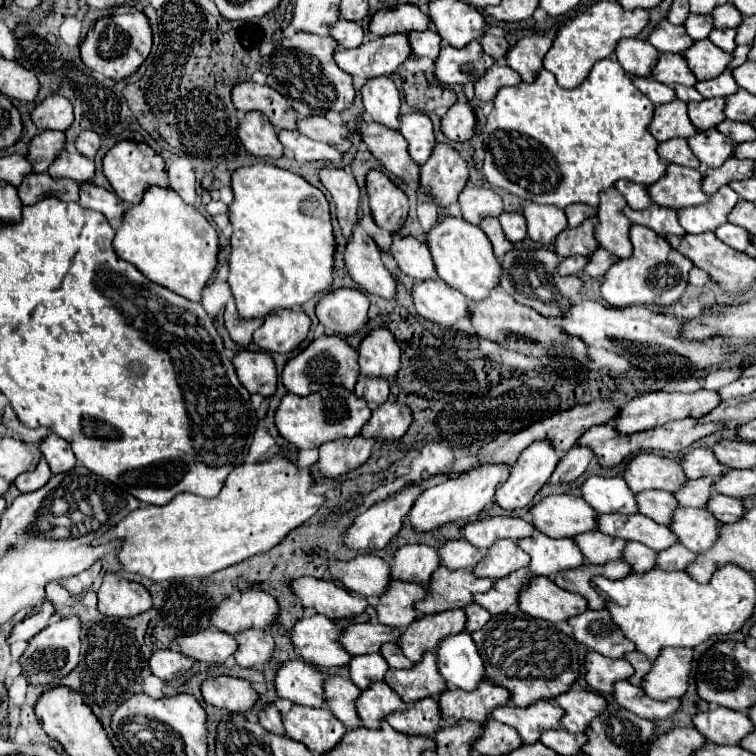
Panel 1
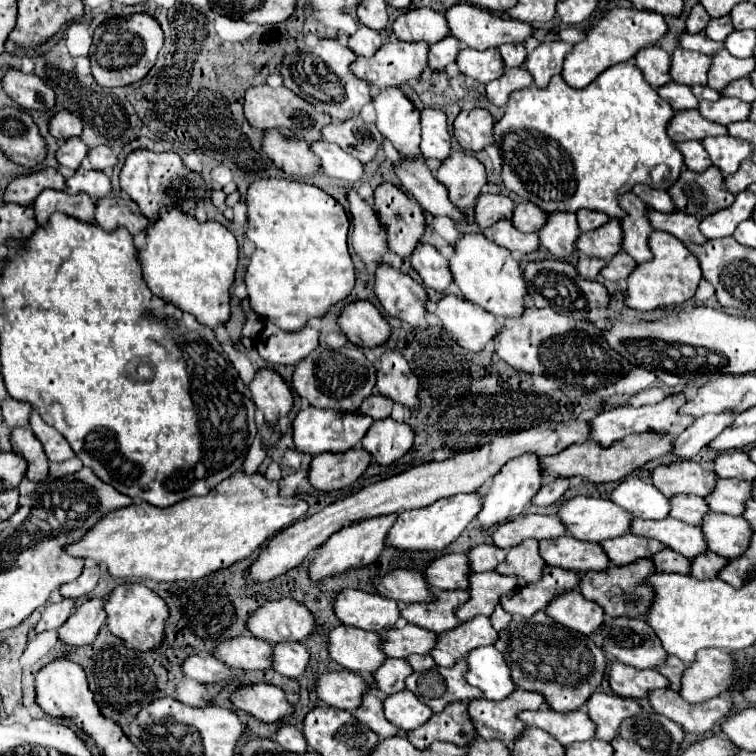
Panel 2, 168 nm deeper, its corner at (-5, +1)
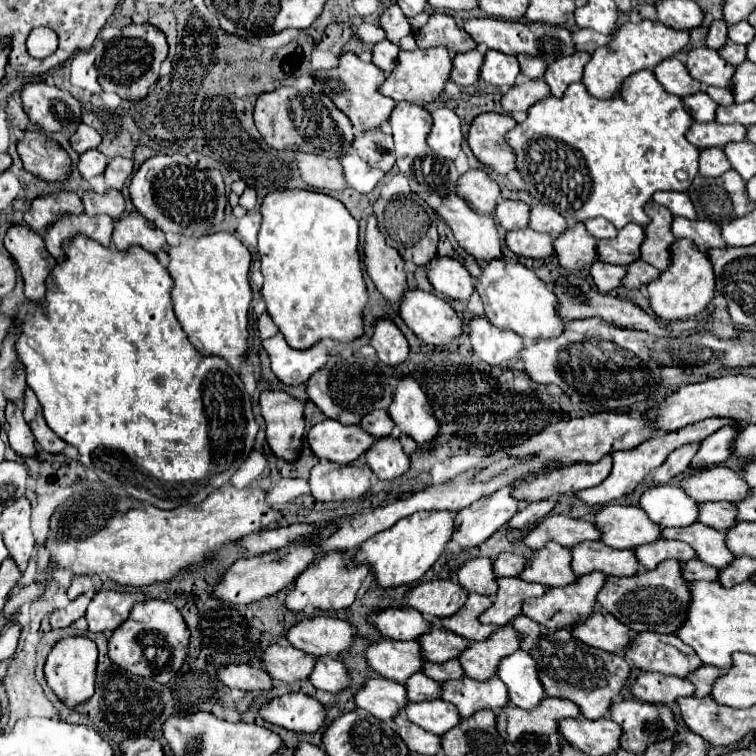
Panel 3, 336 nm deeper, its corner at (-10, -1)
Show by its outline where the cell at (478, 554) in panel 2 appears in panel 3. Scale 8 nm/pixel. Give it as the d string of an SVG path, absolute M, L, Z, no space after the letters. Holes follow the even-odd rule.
M505 552L493 564L495 564L495 572L499 576L519 576L521 570L525 568L525 558Z

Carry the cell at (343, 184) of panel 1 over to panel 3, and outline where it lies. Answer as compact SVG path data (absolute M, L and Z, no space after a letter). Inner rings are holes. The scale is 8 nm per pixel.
M373 216L367 220L365 234L365 266L377 290L393 304L399 306L407 290L407 270L399 252L387 246Z

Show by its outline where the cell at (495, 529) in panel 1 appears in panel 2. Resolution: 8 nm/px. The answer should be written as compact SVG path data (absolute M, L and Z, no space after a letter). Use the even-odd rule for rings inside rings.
M524 514L518 516L516 520L508 520L504 524L500 524L494 534L494 546L498 548L510 548L520 544L526 538L558 538L564 536L566 528L562 526L562 522L556 516L540 516L540 514Z

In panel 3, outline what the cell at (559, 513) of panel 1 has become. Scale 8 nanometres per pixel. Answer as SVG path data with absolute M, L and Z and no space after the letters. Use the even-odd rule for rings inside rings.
M603 506L595 514L595 526L603 532L601 542L617 550L643 546L661 536L661 528L635 506Z

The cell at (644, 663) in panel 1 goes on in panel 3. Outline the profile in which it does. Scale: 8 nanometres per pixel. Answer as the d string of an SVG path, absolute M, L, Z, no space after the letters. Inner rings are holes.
M701 666L699 672L689 674L689 680L697 686L695 696L697 696L697 698L709 696L709 694L711 694L711 686L715 684L715 678L721 676L721 674L723 674L723 672L721 672L719 668L713 668L713 666Z

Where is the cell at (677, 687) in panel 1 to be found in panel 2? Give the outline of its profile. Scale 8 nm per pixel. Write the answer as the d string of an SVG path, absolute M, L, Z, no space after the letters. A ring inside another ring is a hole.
M718 648L698 650L692 664L686 666L680 678L680 696L686 702L704 702L714 696L722 696L736 686L740 672L734 670L734 662L728 652Z

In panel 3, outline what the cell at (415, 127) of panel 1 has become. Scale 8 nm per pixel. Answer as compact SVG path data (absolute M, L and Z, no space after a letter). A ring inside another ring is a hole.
M437 108L433 114L433 130L427 138L429 146L443 158L455 160L461 152L463 132L459 116L449 108Z

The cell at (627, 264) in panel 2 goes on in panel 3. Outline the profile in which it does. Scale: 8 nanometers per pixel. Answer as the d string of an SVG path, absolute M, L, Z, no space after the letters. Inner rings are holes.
M637 260L627 268L627 276L623 278L623 286L625 288L641 288L645 284L649 284L651 280L655 280L661 272L657 268L653 268L651 264Z

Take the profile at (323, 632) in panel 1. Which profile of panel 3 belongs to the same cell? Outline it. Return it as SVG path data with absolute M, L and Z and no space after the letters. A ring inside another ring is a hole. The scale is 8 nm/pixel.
M379 640L367 648L369 666L383 678L405 682L411 674L423 670L423 652L417 640Z

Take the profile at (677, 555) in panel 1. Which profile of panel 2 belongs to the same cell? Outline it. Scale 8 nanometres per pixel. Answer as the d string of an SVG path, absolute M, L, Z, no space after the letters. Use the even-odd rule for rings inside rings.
M706 550L706 552L702 552L702 556L696 556L694 560L690 560L690 576L694 576L694 578L714 578L726 562L728 562L726 558Z

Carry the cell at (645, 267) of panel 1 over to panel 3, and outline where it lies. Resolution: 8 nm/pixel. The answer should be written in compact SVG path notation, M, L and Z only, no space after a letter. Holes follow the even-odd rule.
M677 240L671 250L673 250L673 264L665 272L661 272L657 280L649 282L651 286L647 286L649 304L653 312L667 322L697 316L707 308L711 298L715 296L715 274L711 260L707 258L707 252L699 250L691 240Z

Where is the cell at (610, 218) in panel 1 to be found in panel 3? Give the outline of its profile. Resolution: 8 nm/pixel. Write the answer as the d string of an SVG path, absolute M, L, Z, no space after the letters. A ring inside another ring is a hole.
M657 202L647 204L647 216L651 224L645 226L645 242L641 246L641 258L659 270L671 266L671 246L675 242L671 234L671 210L659 206Z

